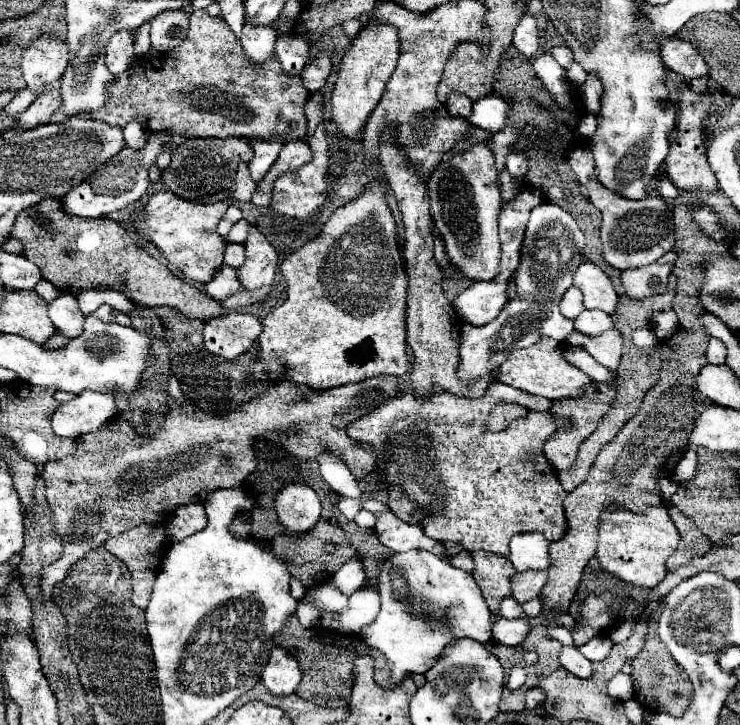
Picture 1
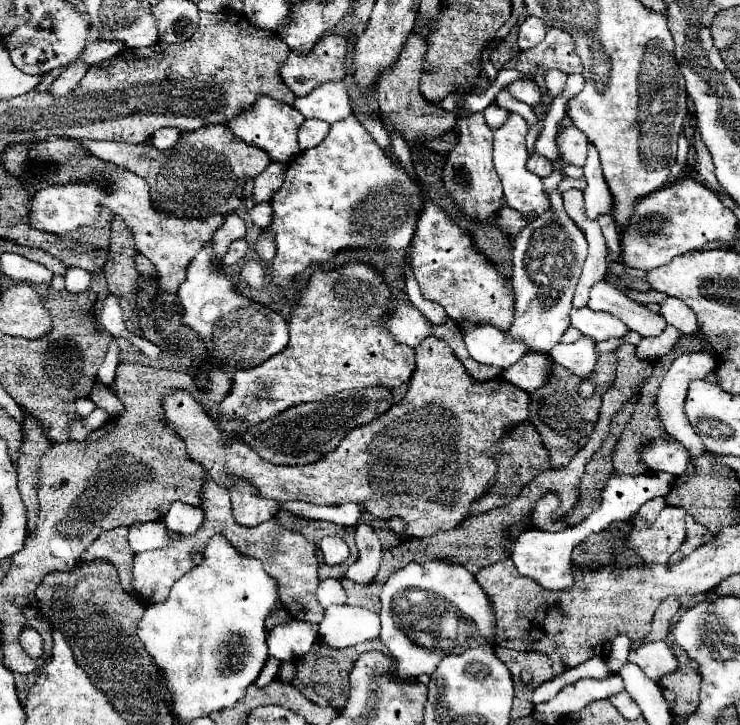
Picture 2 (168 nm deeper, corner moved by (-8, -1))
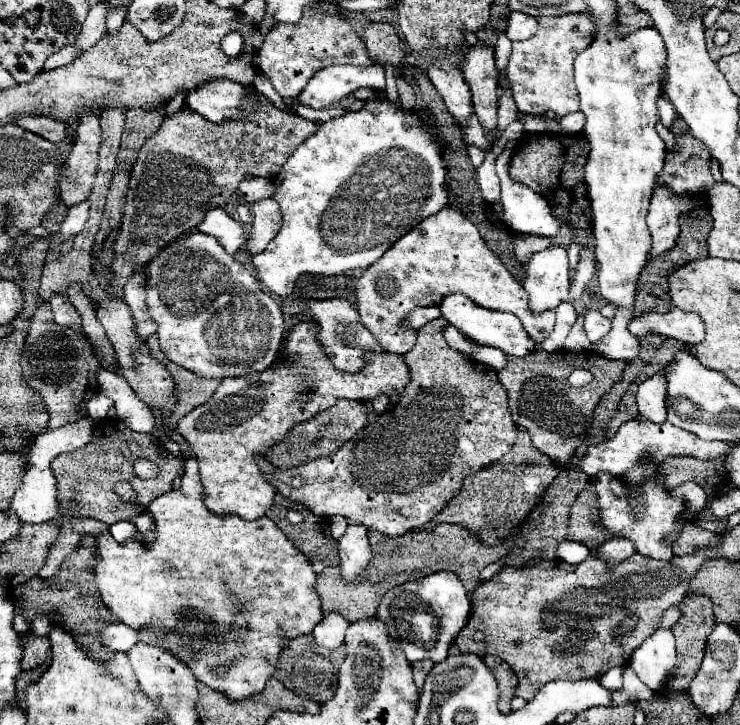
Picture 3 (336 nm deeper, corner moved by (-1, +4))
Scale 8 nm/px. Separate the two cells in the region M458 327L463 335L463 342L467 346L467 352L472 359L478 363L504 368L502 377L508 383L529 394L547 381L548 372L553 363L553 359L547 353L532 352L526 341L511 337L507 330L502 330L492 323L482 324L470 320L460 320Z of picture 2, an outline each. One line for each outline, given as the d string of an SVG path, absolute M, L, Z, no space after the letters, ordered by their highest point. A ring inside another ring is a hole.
M460 320L458 327L472 359L487 365L509 368L532 352L526 341L511 337L507 330L492 323Z
M530 352L511 367L504 368L502 377L529 394L547 381L552 363L547 353Z

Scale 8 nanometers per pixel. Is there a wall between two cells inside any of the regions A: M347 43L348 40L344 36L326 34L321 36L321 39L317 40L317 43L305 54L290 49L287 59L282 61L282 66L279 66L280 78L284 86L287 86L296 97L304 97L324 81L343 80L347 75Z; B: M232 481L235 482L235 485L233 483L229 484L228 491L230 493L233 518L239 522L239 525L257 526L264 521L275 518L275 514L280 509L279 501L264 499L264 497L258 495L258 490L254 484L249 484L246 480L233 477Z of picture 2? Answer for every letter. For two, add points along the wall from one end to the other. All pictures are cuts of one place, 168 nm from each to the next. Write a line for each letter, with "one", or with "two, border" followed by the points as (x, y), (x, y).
A: one
B: one

